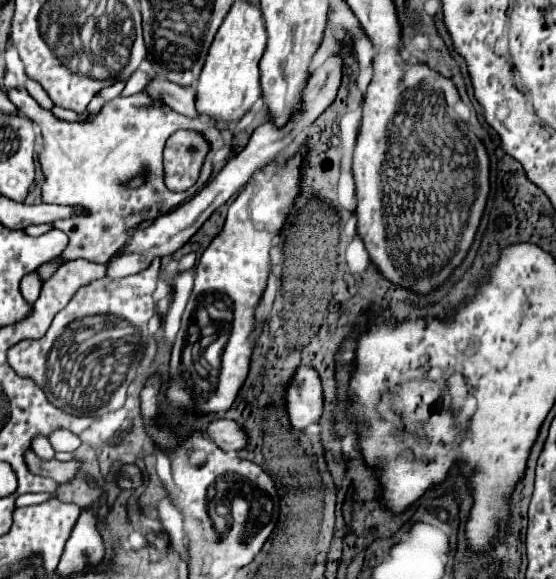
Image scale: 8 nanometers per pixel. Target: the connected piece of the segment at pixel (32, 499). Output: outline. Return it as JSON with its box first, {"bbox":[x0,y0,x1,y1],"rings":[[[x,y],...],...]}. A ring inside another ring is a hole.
{"bbox":[16,494,54,506],"rings":[[[22,494],[16,500],[16,506],[30,506],[30,504],[42,504],[46,500],[52,500],[54,494]]]}

